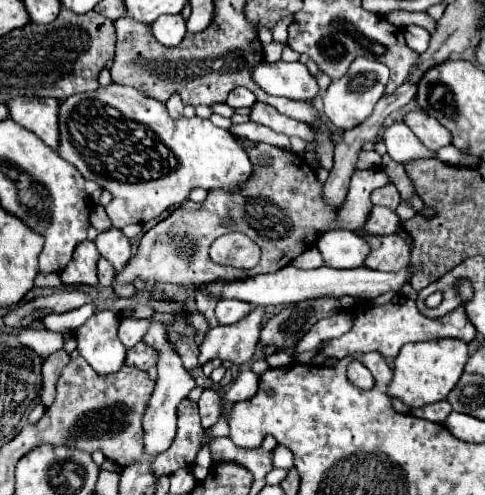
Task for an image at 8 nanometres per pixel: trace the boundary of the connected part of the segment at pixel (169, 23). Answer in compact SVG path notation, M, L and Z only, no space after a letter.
M181 14L175 16L159 16L151 26L151 34L163 46L177 46L185 36L185 20Z

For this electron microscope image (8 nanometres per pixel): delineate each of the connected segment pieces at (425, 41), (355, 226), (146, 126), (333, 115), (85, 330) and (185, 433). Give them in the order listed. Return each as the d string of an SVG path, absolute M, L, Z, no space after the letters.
M407 26L403 32L407 45L413 48L417 54L421 54L427 50L431 34L425 28L421 28L421 26Z
M369 168L369 170L355 170L351 176L349 194L345 200L345 206L339 210L339 218L335 222L335 230L351 230L357 232L365 226L367 216L371 214L371 192L389 184L389 176L381 168Z
M109 84L107 88L97 88L95 92L75 94L61 104L59 110L59 156L73 164L85 180L97 182L101 188L113 194L113 200L105 206L113 228L123 228L127 224L143 224L157 218L169 208L179 208L193 188L205 190L237 190L253 174L251 162L243 146L227 130L213 126L209 120L201 118L179 118L173 120L161 102L147 98L129 86Z
M355 58L349 66L347 74L339 80L333 80L323 98L323 114L325 118L337 126L339 130L351 130L371 116L373 106L383 96L385 86L389 82L389 68L381 62L365 62L365 58Z
M95 312L73 332L79 354L99 376L115 374L125 364L125 346L117 338L119 314Z
M185 398L177 408L177 438L171 448L153 462L155 476L173 474L179 468L186 468L195 461L197 453L203 447L207 430L202 428L196 402Z

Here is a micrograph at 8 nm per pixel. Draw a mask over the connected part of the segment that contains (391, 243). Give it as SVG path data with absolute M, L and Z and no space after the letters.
M361 234L371 252L365 260L365 268L371 270L381 270L381 272L395 272L401 270L403 266L409 264L411 252L407 244L399 238L399 234L387 234L387 236L377 236L377 234Z

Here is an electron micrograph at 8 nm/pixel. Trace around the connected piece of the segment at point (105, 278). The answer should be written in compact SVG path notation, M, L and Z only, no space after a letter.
M99 258L97 268L99 268L99 274L97 274L99 276L99 284L109 288L113 284L113 278L115 278L115 268L105 258Z

